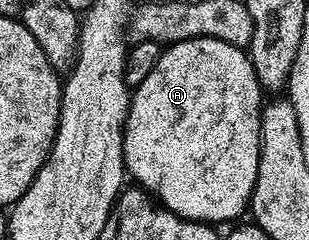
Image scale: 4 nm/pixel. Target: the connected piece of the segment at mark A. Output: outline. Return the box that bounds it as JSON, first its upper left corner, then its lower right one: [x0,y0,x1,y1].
[124,37,262,223]

